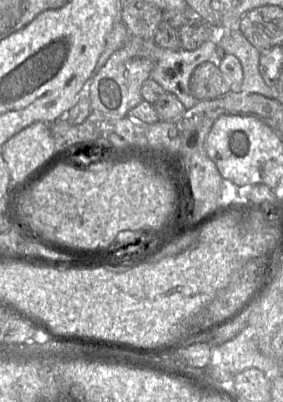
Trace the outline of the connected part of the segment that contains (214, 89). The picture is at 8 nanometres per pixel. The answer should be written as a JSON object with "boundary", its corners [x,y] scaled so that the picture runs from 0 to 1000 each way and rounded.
{"boundary":[[[753,154],[696,164],[671,192],[675,234],[696,251],[753,249],[816,229],[809,199]]]}

